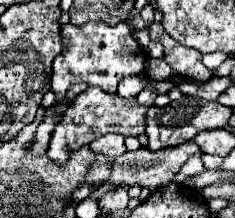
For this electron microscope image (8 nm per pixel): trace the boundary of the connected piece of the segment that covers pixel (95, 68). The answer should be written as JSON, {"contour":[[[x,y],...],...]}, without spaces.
{"contour":[[[134,17],[130,23],[118,23],[116,27],[106,25],[104,21],[90,21],[80,27],[64,25],[62,27],[62,55],[56,57],[52,67],[52,91],[58,101],[66,97],[66,91],[72,83],[86,81],[94,87],[100,87],[106,93],[116,93],[120,79],[138,75],[146,69],[146,51],[134,39],[134,29],[142,29],[144,25],[140,17]]]}

